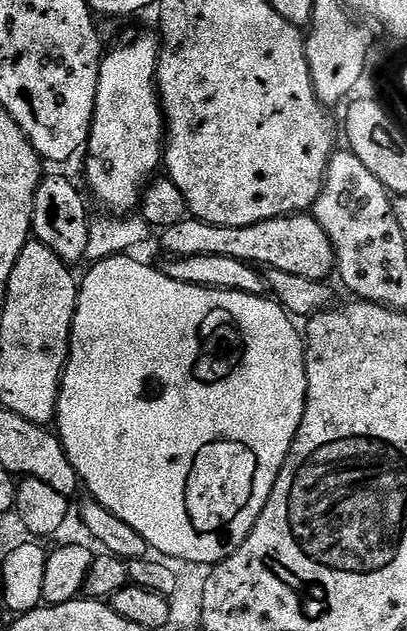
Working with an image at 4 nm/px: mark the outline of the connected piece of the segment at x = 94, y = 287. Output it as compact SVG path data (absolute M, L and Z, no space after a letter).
M130 254L116 255L98 263L91 263L88 268L90 273L84 278L81 277L78 290L78 305L76 306L76 314L70 331L70 357L66 360L66 368L62 371L62 385L58 391L58 411L56 413L56 425L58 424L58 428L56 427L56 435L61 440L68 458L76 470L79 481L84 485L85 491L87 488L90 491L87 493L93 499L99 500L108 510L112 510L112 514L116 514L116 518L124 518L124 522L128 522L128 526L132 526L132 530L136 530L136 534L143 536L147 545L153 551L155 548L156 551L163 552L163 554L158 553L163 557L171 556L171 558L166 557L171 561L187 560L190 564L213 566L219 564L222 560L228 559L246 541L248 534L252 534L252 530L272 494L272 486L276 486L276 478L288 458L292 442L300 430L300 422L304 418L304 406L306 405L306 346L299 329L298 332L294 329L295 321L290 313L277 300L267 298L265 295L253 296L243 292L229 292L227 288L201 288L184 282L176 282L164 275L155 265L153 268L150 264L141 264L140 261L133 260L132 257L134 256Z

